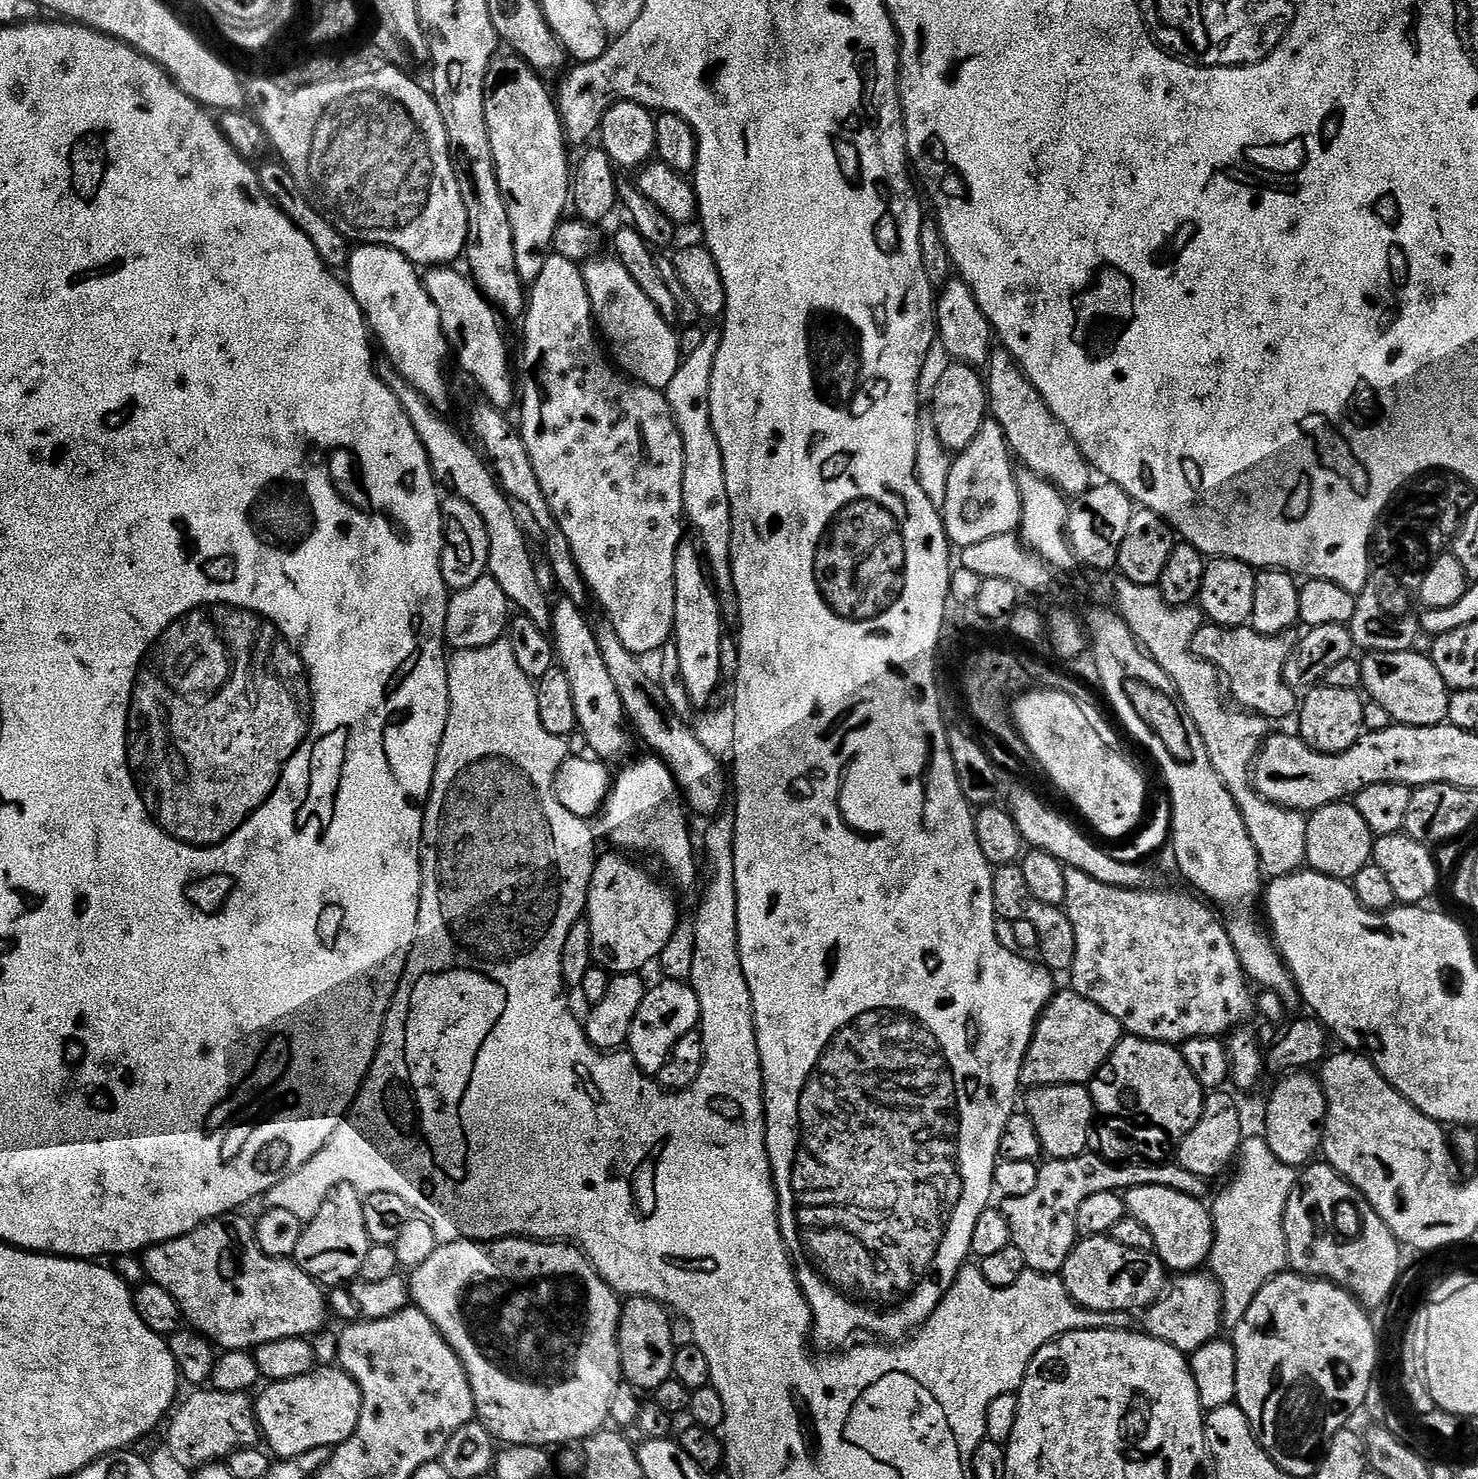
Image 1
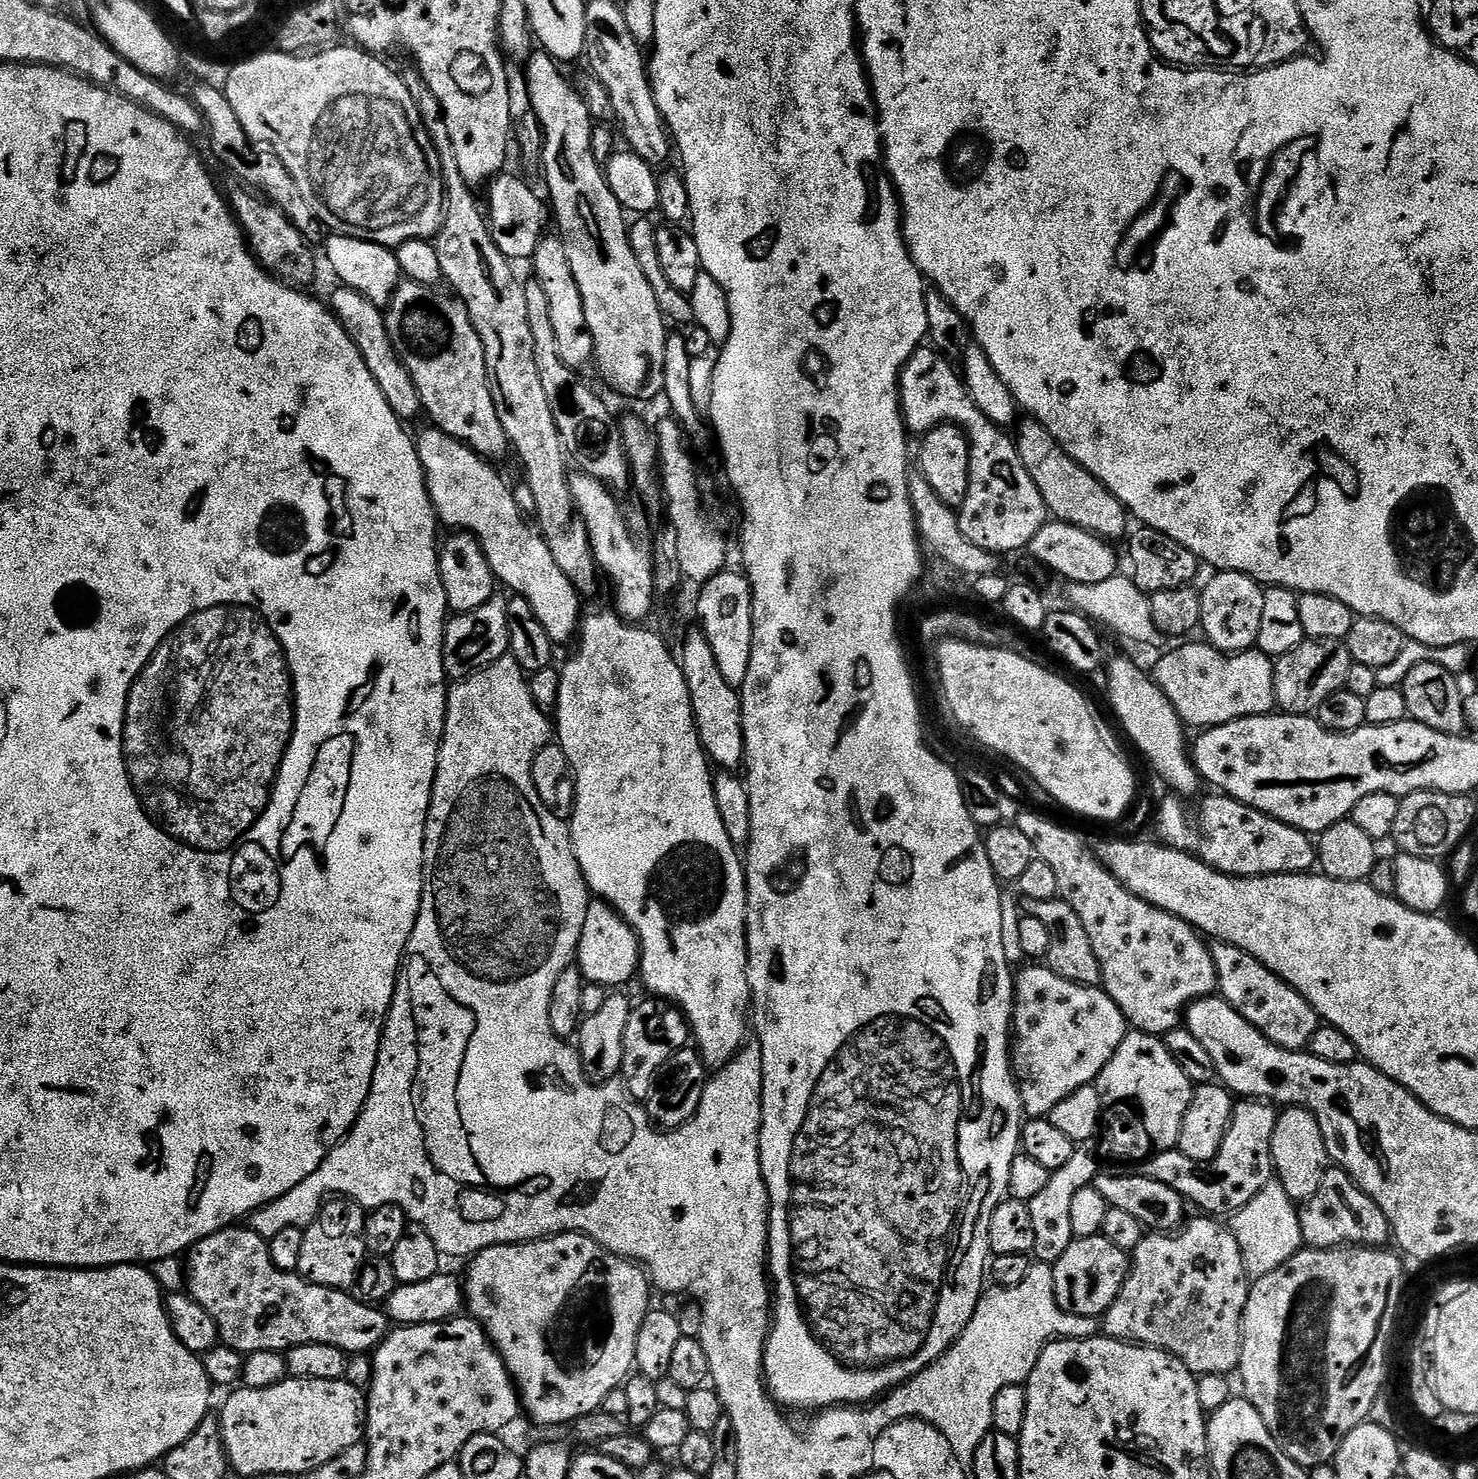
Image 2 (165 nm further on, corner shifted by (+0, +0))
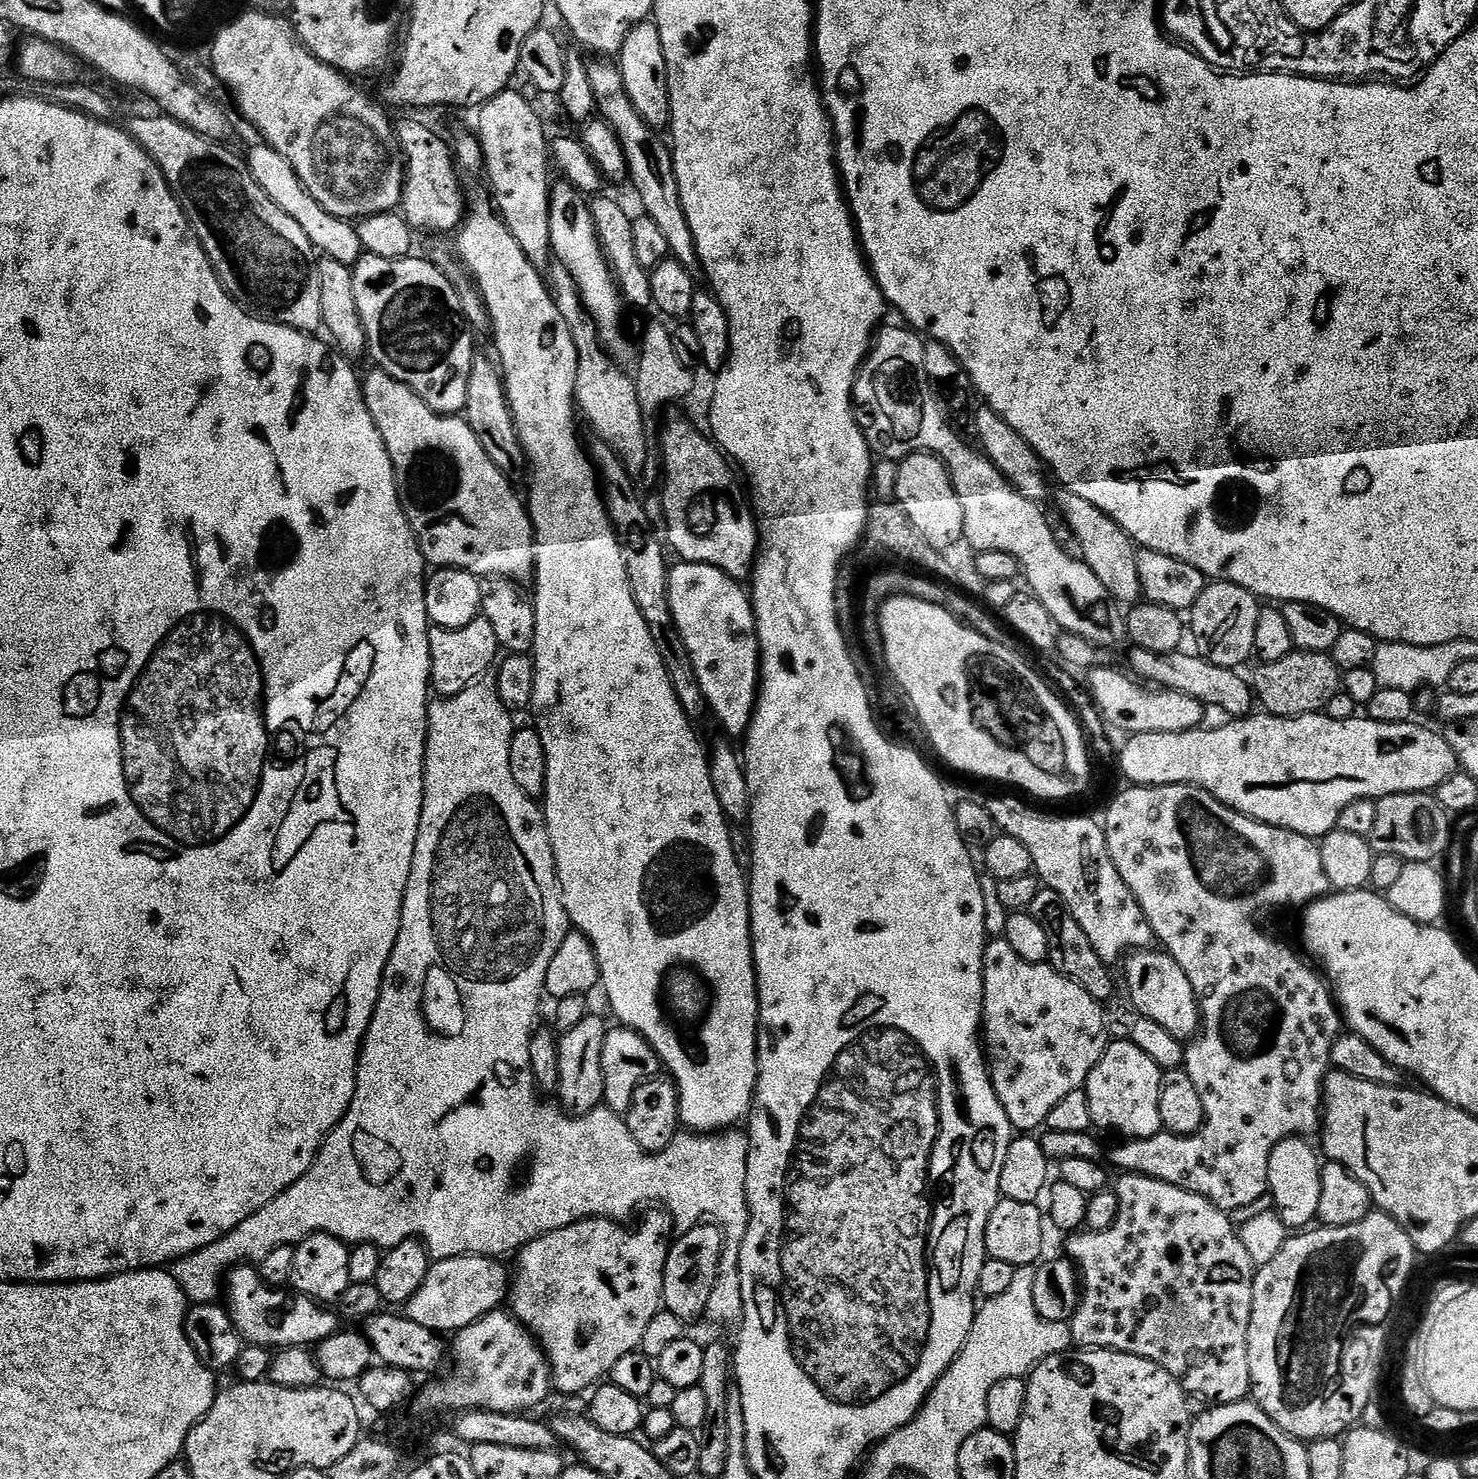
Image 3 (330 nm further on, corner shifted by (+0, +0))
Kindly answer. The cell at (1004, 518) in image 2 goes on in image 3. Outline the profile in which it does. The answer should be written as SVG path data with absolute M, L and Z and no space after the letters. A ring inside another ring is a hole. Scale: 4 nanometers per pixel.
M885 327L879 333L878 339L863 365L862 375L856 381L854 400L862 413L862 427L873 449L879 455L881 452L886 459L893 460L893 462L904 460L907 456L914 455L915 452L933 452L935 456L939 456L952 473L952 484L956 487L956 493L966 513L964 518L966 544L976 548L977 553L1014 554L1014 558L1018 558L1020 563L1023 579L1028 579L1028 584L1032 587L1029 588L1031 595L1036 596L1038 602L1042 602L1042 606L1046 606L1046 610L1050 610L1050 616L1054 618L1057 629L1063 630L1069 636L1084 638L1095 644L1100 650L1127 645L1129 643L1128 617L1120 601L1110 594L1110 590L1106 590L1106 586L1100 581L1098 574L1094 574L1094 570L1090 570L1090 566L1084 563L1083 559L1077 558L1075 555L1072 557L1060 545L1060 540L1056 537L1056 532L1052 529L1047 514L1040 509L1041 505L1037 501L1023 496L997 470L983 451L977 450L975 447L972 449L952 429L954 424L945 409L944 401L936 395L936 390L926 374L925 341L922 339L921 333L911 327L903 327Z

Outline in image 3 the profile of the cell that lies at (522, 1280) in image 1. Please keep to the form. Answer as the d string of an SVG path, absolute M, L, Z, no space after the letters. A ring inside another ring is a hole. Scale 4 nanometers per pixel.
M648 1211L652 1212L645 1214L644 1221L637 1226L636 1232L631 1232L630 1229L624 1228L628 1226L615 1220L589 1218L579 1220L577 1224L571 1224L562 1230L554 1230L550 1234L539 1236L537 1240L530 1241L526 1247L520 1249L518 1253L520 1261L517 1262L516 1268L514 1264L514 1279L510 1284L510 1311L525 1328L532 1331L532 1335L536 1337L540 1347L544 1349L548 1363L552 1366L552 1378L557 1393L584 1391L587 1393L593 1386L599 1385L611 1373L614 1362L618 1362L618 1358L626 1358L626 1354L639 1349L642 1334L646 1334L646 1326L650 1326L654 1314L661 1312L664 1302L664 1271L666 1270L668 1250L674 1239L674 1221L667 1211Z

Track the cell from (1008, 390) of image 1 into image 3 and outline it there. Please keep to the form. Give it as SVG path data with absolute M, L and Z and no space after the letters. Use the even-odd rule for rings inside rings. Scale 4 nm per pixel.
M1067 490L1061 491L1060 508L1064 511L1064 516L1068 519L1068 528L1072 531L1074 539L1080 543L1079 555L1084 563L1098 574L1098 578L1110 590L1110 594L1121 605L1132 606L1141 599L1142 578L1138 572L1138 545L1106 514L1094 506L1094 502L1086 502L1086 498L1080 498L1078 494Z

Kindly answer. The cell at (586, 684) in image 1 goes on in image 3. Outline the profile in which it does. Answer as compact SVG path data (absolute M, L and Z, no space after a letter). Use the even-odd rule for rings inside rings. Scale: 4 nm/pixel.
M373 370L368 377L363 377L362 383L368 408L376 419L392 464L406 489L408 520L420 541L425 561L433 569L461 568L481 578L531 581L536 570L536 530L532 526L532 518L528 515L525 501L516 497L513 481L491 460L467 419L440 415L426 406L419 394L382 371Z

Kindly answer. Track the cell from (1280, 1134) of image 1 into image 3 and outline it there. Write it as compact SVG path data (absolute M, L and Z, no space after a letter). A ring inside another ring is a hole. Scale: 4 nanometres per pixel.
M1288 1136L1270 1154L1270 1170L1268 1171L1268 1187L1270 1200L1273 1200L1275 1211L1280 1213L1282 1222L1290 1230L1304 1230L1318 1217L1318 1202L1322 1199L1322 1156L1308 1145L1307 1139L1299 1136Z

